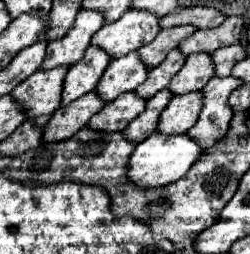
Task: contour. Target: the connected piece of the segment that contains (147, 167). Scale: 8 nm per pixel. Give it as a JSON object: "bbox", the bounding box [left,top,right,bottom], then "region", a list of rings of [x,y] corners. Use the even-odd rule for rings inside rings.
{"bbox":[128,131,202,187],"region":[[[160,131],[152,133],[146,141],[138,143],[130,157],[130,173],[128,177],[136,181],[140,187],[156,187],[156,185],[168,185],[178,181],[182,175],[188,173],[188,169],[200,159],[202,147],[198,141],[194,141],[188,133],[180,135],[164,135]]]}

